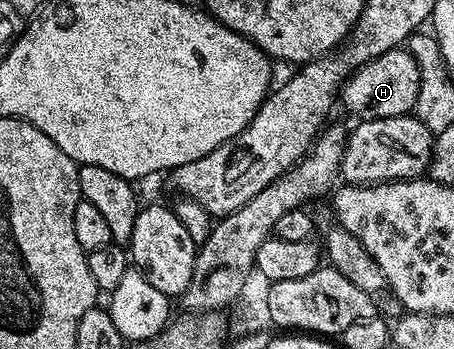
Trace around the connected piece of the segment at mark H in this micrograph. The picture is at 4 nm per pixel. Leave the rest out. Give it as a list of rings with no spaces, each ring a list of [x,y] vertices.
[[[396,48],[377,56],[373,61],[365,63],[354,71],[344,81],[341,87],[341,102],[347,105],[351,114],[356,114],[356,119],[366,120],[369,118],[392,118],[402,114],[411,114],[415,109],[415,101],[418,98],[419,68],[417,60],[407,48]]]

